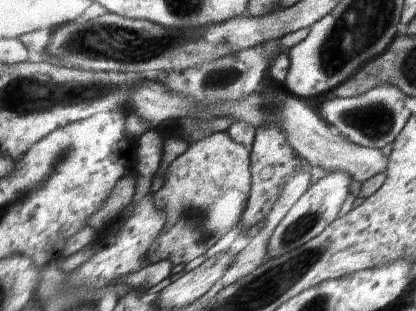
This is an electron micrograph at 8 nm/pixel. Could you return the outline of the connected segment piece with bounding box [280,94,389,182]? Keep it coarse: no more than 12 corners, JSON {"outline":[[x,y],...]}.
{"outline":[[292,94],[280,108],[296,154],[366,182],[382,149],[343,137]]}

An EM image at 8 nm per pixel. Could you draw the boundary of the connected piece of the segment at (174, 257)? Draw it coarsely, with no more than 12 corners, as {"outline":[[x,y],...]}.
{"outline":[[227,130],[168,166],[149,262],[179,269],[241,224],[252,149]]}

